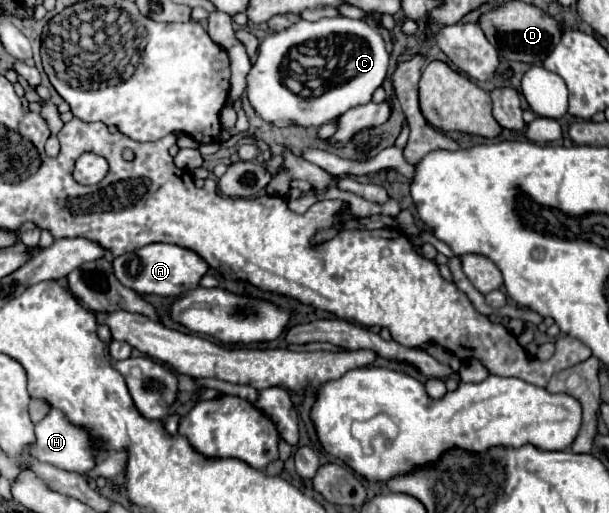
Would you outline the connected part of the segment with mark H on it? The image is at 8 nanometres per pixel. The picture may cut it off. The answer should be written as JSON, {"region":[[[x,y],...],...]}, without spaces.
{"region":[[[51,409],[39,423],[35,423],[35,441],[29,447],[25,447],[25,451],[37,461],[75,473],[87,473],[95,467],[99,457],[99,453],[93,449],[93,441],[89,441],[89,433],[85,433],[85,429],[81,427],[69,425],[69,421],[65,421],[65,417],[57,413],[57,409]]]}

